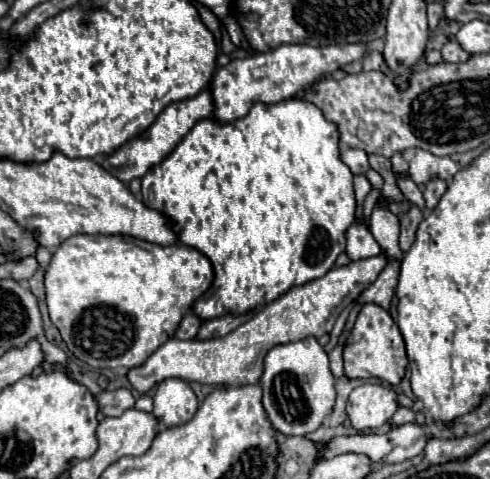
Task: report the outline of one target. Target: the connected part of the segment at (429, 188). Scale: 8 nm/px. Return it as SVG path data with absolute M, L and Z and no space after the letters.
M442 178L428 180L426 186L422 188L422 194L424 194L424 200L426 200L426 208L434 210L444 192L446 192L446 180L442 180Z

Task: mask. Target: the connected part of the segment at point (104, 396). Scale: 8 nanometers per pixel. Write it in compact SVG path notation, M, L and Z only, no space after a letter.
M118 388L114 392L102 392L96 396L100 410L106 416L120 416L124 414L128 408L134 408L134 396L128 388Z

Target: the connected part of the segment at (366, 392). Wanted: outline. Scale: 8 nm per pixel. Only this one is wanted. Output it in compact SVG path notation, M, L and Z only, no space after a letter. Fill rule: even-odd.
M364 382L362 386L354 388L346 404L346 414L356 432L370 432L374 428L380 428L392 418L396 410L396 390L386 384L374 382Z

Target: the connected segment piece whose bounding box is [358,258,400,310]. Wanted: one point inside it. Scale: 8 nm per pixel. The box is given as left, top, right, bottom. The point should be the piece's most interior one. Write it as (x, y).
(381, 292)

